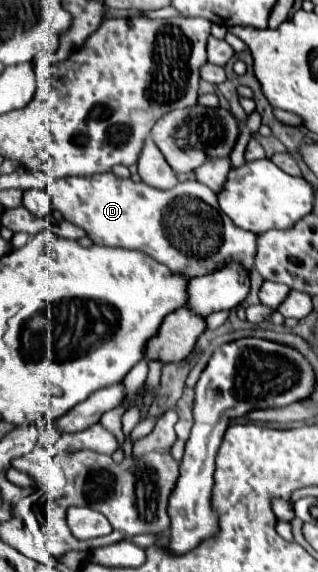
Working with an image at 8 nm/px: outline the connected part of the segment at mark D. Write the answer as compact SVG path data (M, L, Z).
M113 172L93 174L93 176L67 176L53 178L47 184L47 194L55 210L63 212L63 218L81 226L93 244L99 246L119 246L119 248L137 248L161 264L167 264L173 272L187 276L203 276L227 262L241 262L251 268L255 258L255 242L257 236L253 232L245 232L237 228L219 208L217 196L209 186L201 182L187 180L179 182L175 188L157 190L147 186L145 182L133 182L131 178L119 178Z

